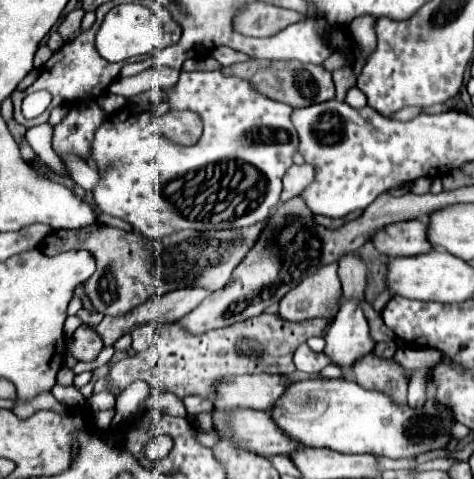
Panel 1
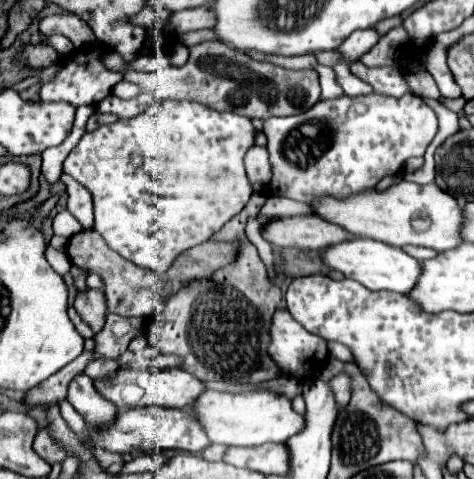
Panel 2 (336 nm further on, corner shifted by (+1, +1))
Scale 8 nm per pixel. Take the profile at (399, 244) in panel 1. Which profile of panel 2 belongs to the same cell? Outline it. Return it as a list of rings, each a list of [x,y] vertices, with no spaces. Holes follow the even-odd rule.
[[[314,214],[274,218],[262,226],[262,236],[274,248],[324,250],[326,246],[354,238],[344,228],[330,224]]]

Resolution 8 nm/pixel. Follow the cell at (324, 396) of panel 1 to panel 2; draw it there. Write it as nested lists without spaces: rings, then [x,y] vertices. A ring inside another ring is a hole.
[[[206,390],[194,404],[190,404],[196,420],[202,424],[212,444],[224,446],[260,446],[266,442],[286,442],[290,436],[302,430],[304,416],[292,410],[292,402],[274,392],[214,392]]]

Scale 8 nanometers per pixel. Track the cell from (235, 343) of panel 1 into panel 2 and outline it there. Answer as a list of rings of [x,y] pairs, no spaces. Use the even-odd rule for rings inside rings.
[[[254,192],[246,208],[228,220],[210,240],[236,240],[238,254],[234,264],[220,268],[206,280],[194,280],[166,300],[164,308],[148,326],[148,342],[162,354],[184,356],[184,370],[206,380],[230,380],[234,384],[264,382],[280,376],[278,366],[268,356],[268,328],[272,314],[282,302],[280,288],[268,284],[266,266],[256,248],[246,240],[244,226],[248,216],[256,216],[266,202],[262,192]]]

